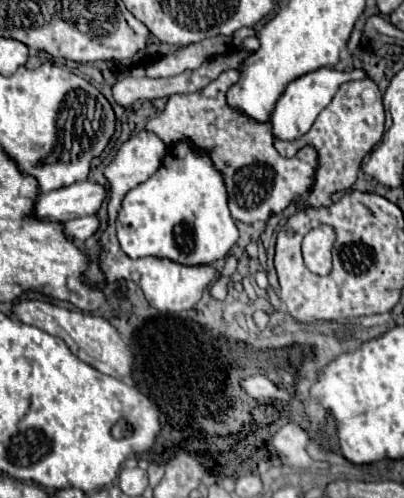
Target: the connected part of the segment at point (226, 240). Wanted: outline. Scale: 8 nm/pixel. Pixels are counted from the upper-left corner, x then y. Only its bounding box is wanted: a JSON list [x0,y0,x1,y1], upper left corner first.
[117,139,239,265]

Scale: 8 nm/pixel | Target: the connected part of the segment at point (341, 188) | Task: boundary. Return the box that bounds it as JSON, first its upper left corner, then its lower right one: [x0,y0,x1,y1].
[275,79,385,207]

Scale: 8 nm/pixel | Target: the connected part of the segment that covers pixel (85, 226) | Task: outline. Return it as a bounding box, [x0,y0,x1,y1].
[65,215,99,243]

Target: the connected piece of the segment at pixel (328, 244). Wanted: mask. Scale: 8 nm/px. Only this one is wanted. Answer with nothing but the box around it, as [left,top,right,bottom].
[303,225,335,275]

